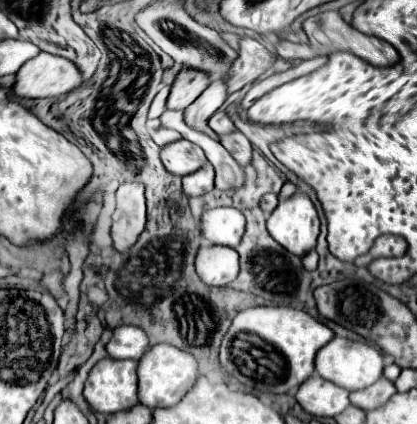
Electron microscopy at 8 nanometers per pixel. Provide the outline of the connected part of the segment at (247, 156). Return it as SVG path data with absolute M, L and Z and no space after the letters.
M232 133L232 135L226 135L226 137L220 137L220 143L226 147L226 151L242 165L246 167L250 161L252 161L252 145L250 141L240 133Z

